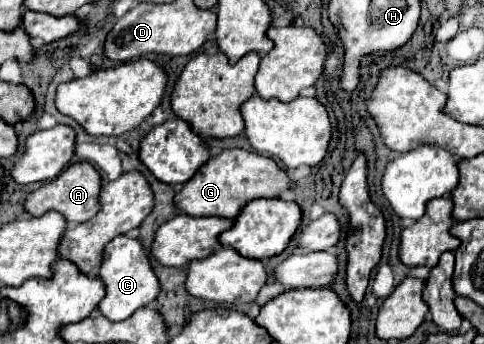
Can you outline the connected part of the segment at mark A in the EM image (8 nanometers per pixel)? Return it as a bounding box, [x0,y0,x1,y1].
[24,161,102,225]

